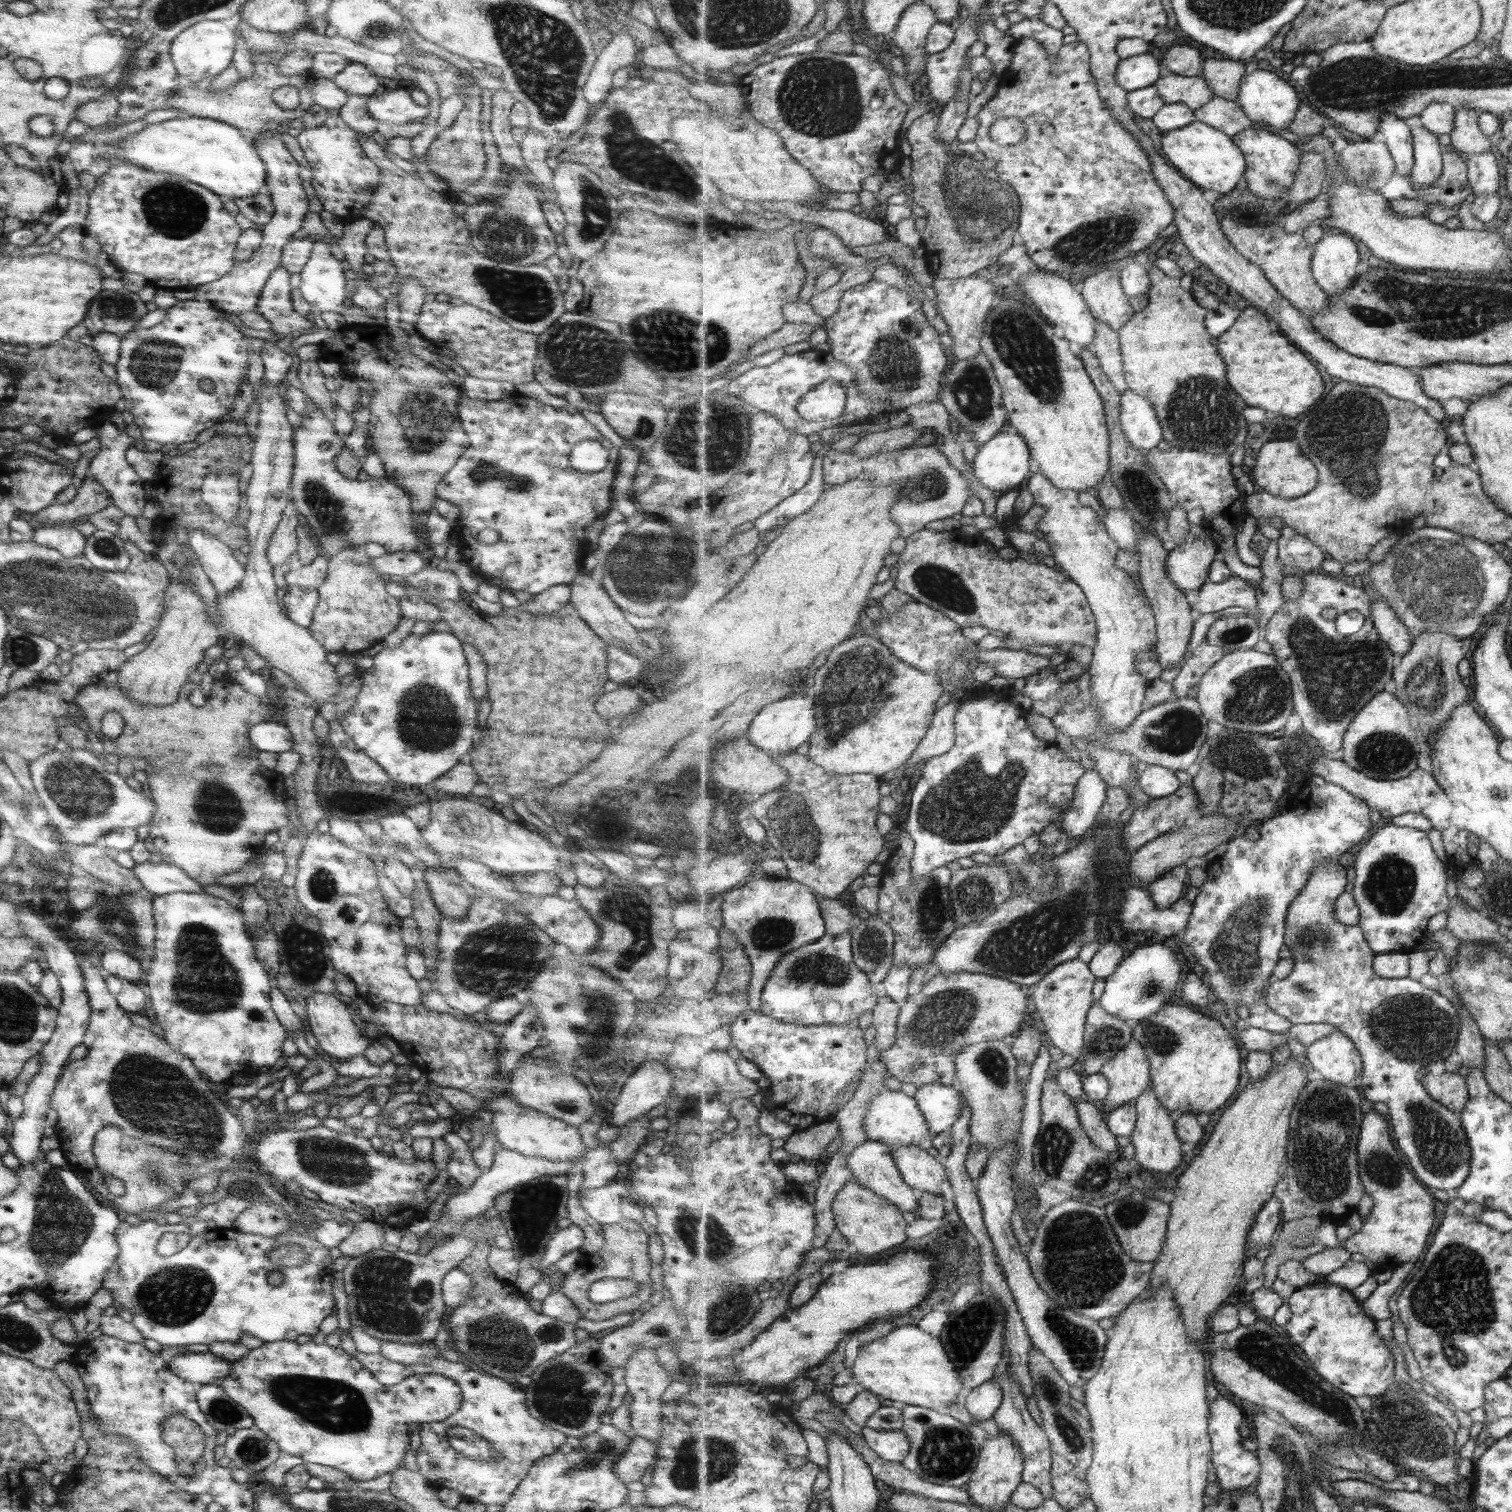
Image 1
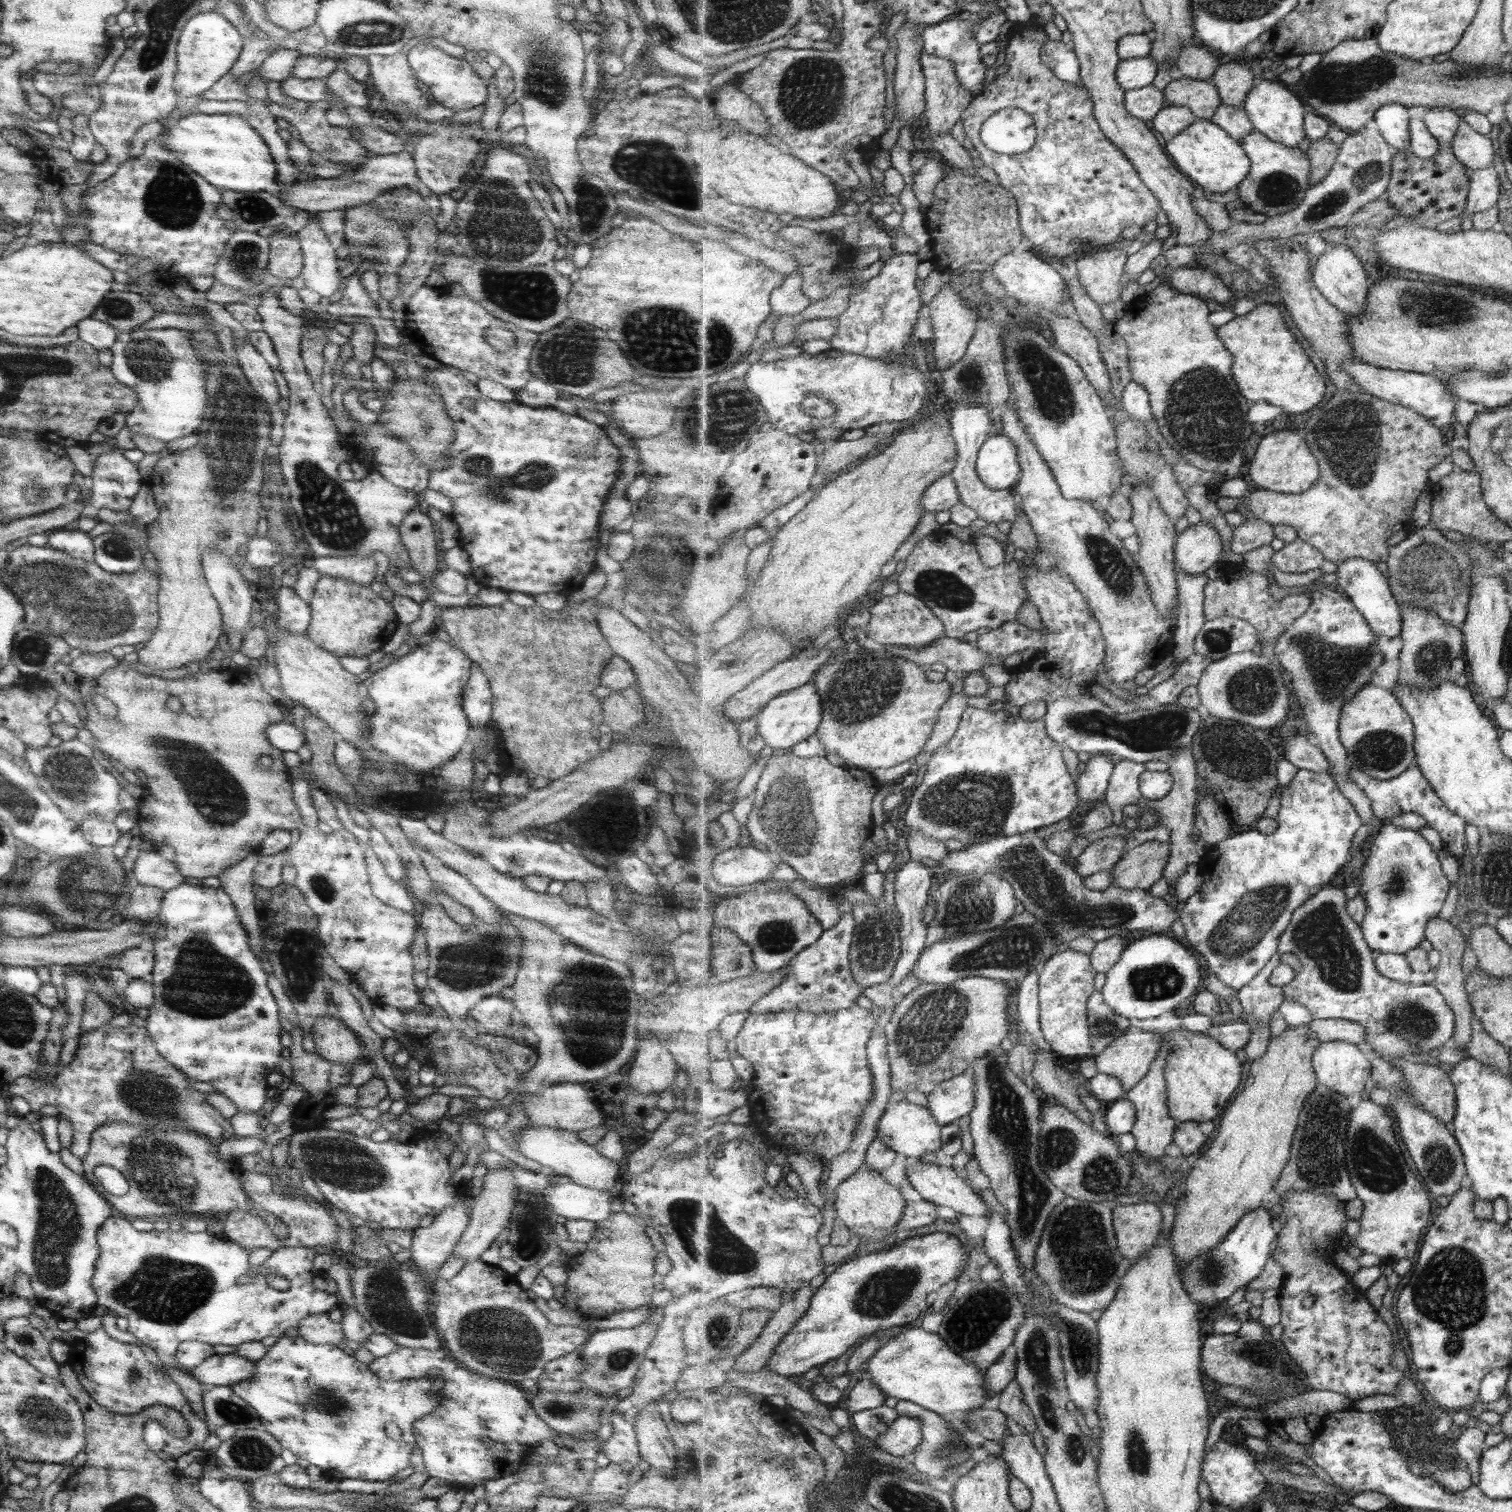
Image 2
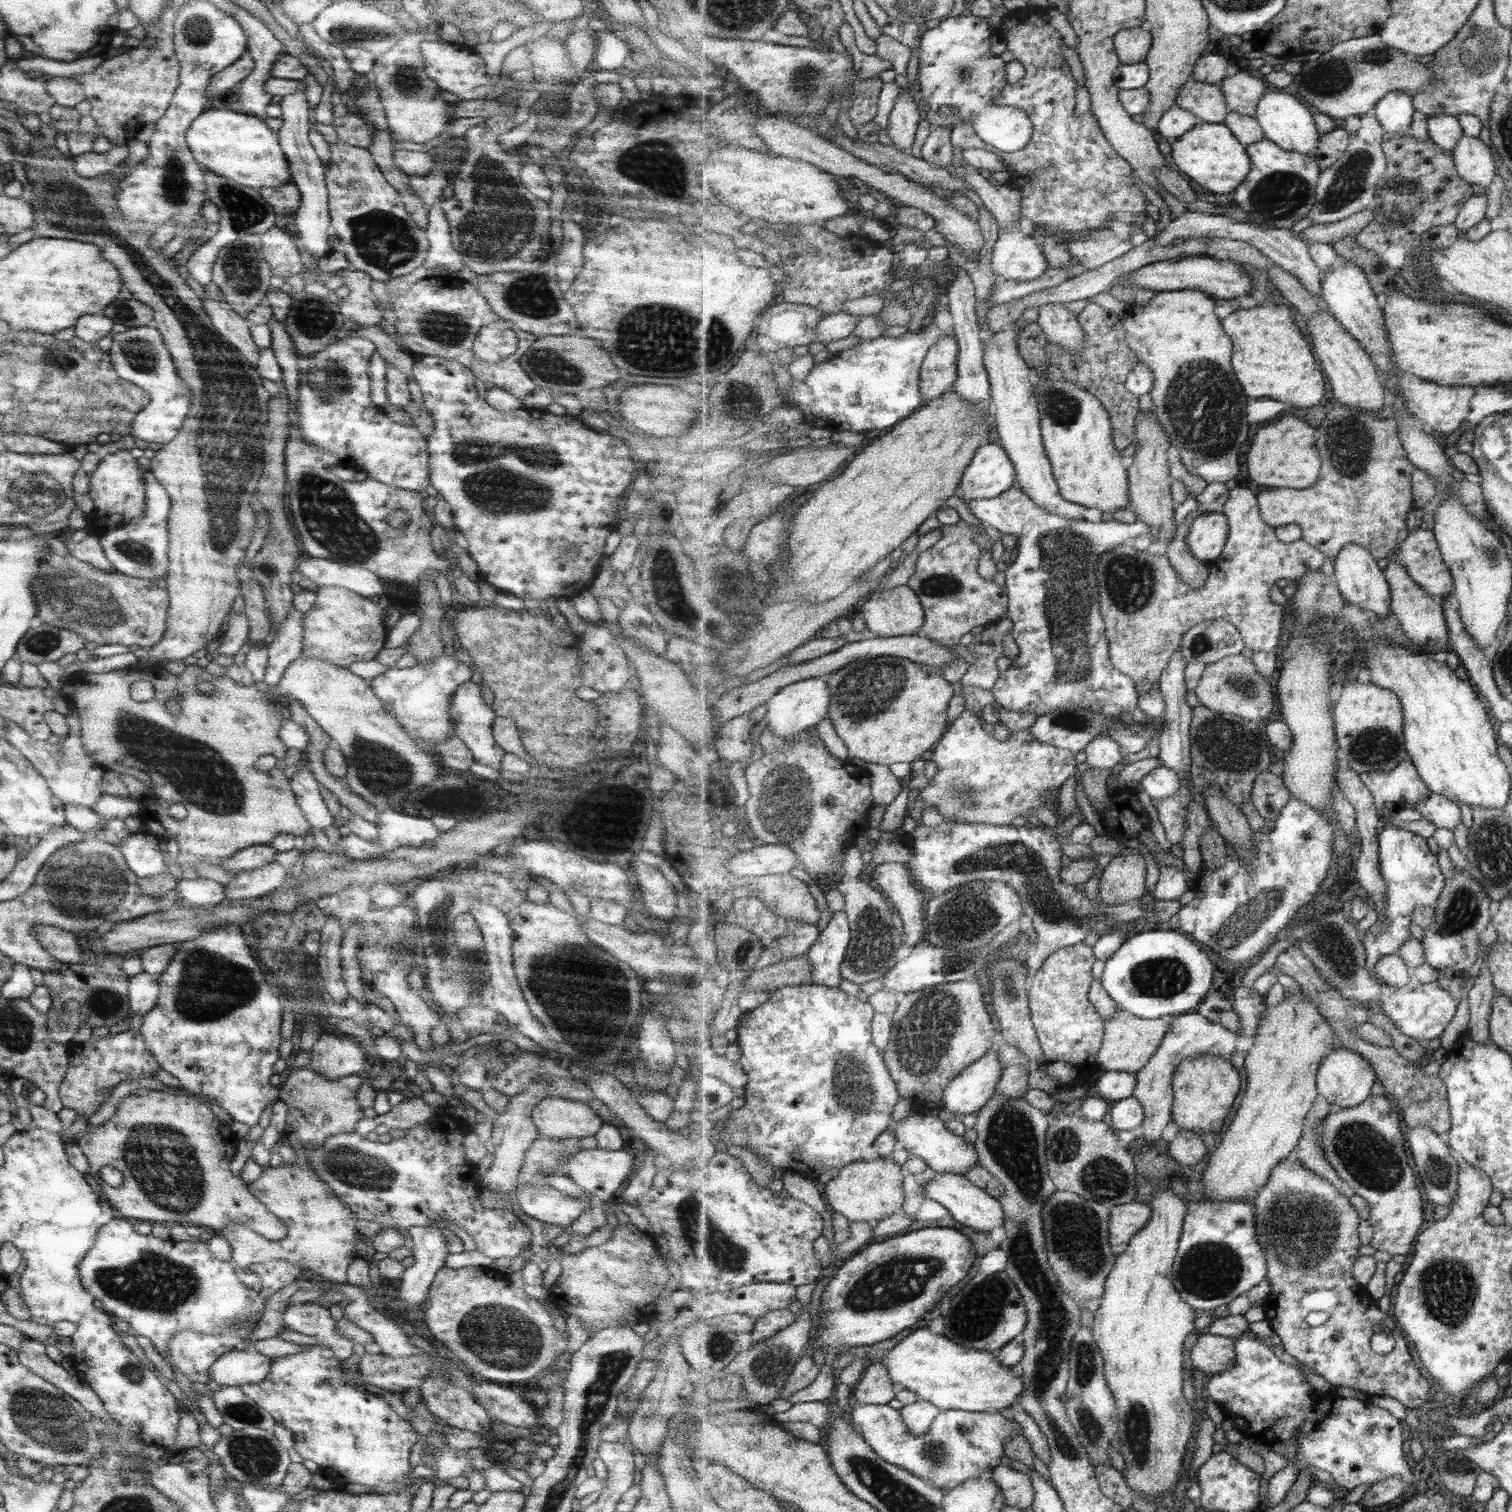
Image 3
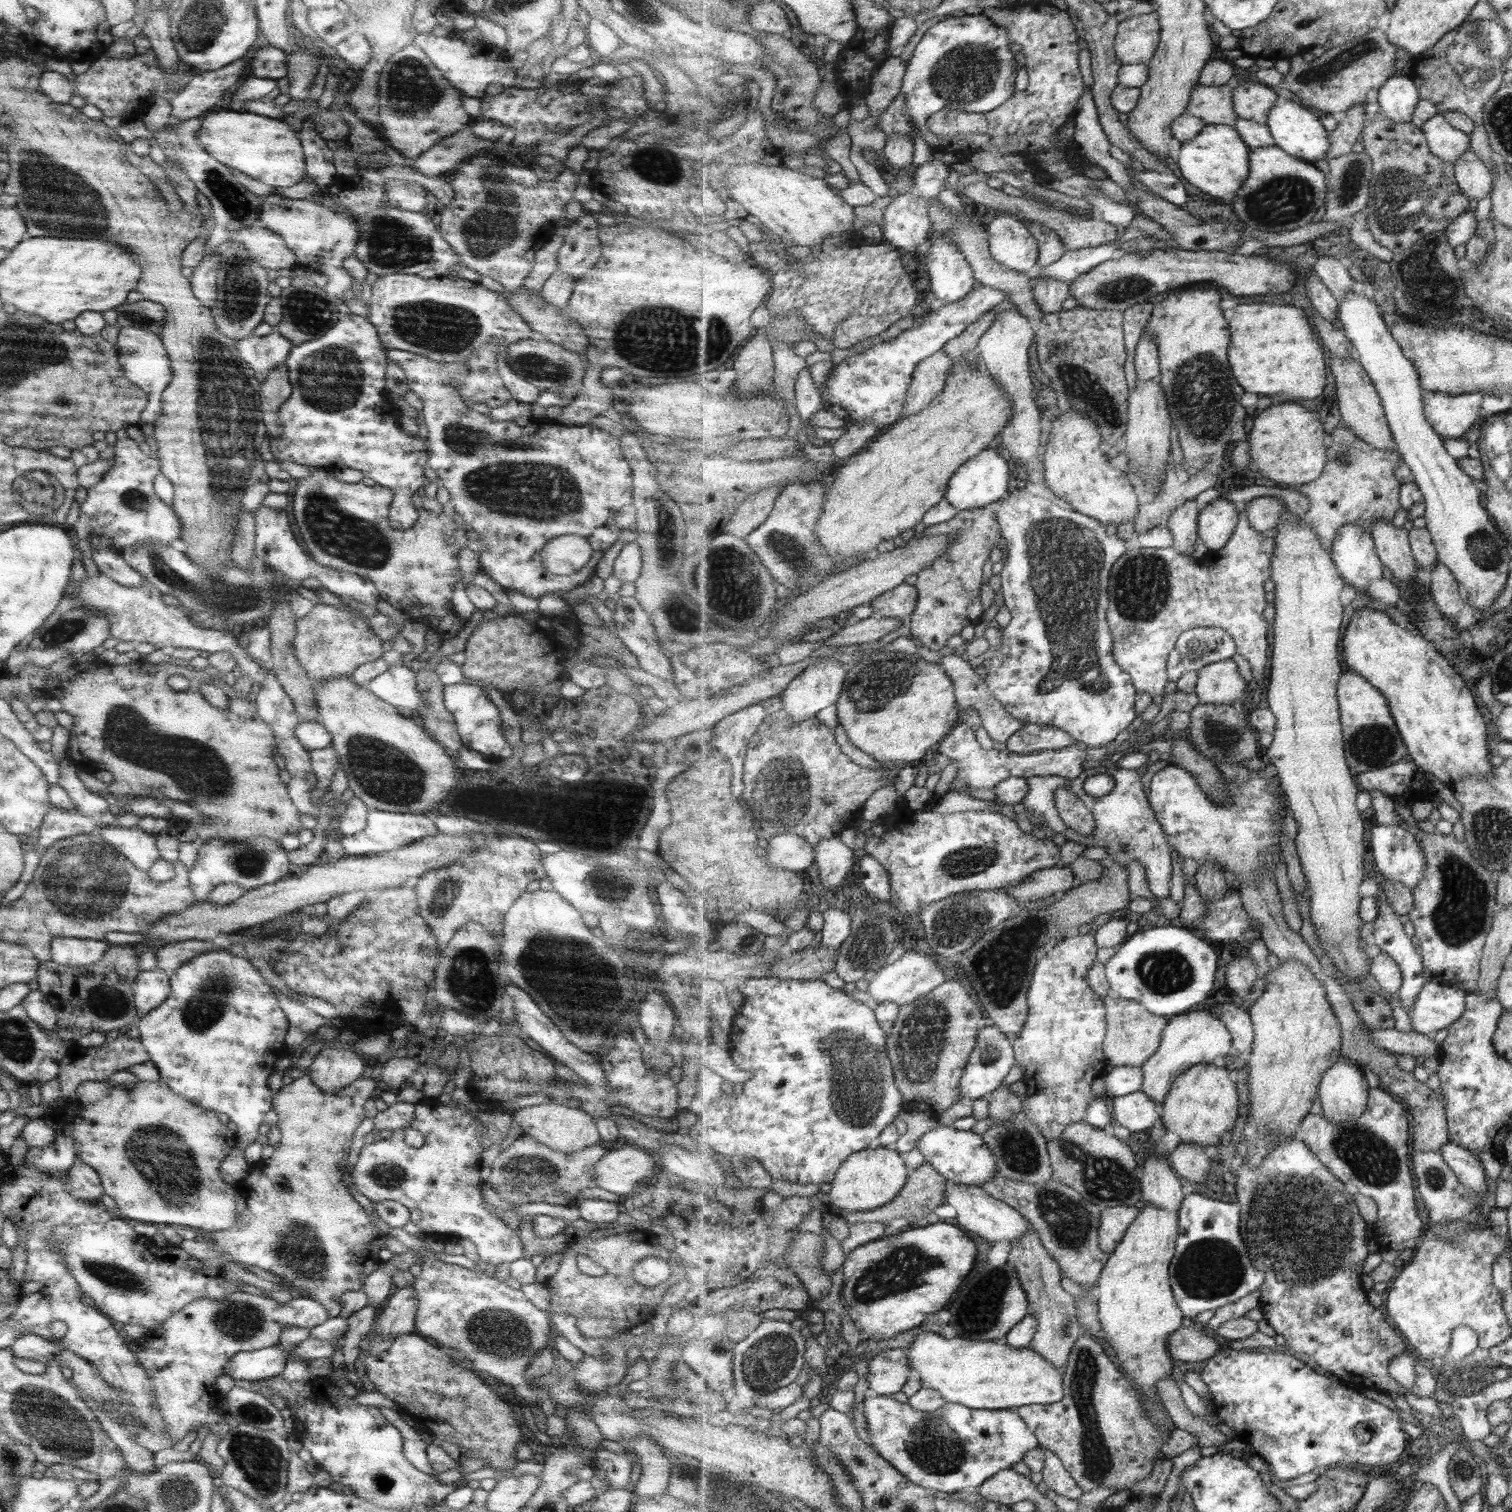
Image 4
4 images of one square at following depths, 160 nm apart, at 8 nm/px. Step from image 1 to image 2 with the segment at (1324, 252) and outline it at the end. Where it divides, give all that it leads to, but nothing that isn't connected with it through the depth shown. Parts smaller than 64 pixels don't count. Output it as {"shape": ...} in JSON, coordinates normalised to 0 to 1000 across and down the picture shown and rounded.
{"shape":[[[882,162],[882,165],[871,170],[868,179],[869,187],[873,192],[890,208],[900,208],[904,204],[906,190],[911,187],[903,180],[901,173],[896,169],[896,167],[891,162]]]}

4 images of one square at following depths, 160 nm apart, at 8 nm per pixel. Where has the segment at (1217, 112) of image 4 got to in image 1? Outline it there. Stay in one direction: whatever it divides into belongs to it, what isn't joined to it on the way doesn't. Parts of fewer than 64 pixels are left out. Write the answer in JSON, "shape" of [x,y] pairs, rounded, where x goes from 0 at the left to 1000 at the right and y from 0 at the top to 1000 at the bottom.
{"shape":[[[774,48],[767,52],[764,57],[766,58],[767,62],[771,65],[772,68],[782,67],[790,73],[796,71],[804,63],[803,60],[800,58],[800,55],[796,50],[786,51],[785,50]]]}

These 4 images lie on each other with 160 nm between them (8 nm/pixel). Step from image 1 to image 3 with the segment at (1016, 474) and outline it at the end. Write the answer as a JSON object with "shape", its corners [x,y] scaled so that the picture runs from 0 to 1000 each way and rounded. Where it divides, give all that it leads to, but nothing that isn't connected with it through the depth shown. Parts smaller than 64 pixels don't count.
{"shape":[[[653,292],[647,296],[644,306],[642,306],[635,319],[640,333],[645,330],[661,329],[672,321],[672,309],[668,302],[662,294]]]}

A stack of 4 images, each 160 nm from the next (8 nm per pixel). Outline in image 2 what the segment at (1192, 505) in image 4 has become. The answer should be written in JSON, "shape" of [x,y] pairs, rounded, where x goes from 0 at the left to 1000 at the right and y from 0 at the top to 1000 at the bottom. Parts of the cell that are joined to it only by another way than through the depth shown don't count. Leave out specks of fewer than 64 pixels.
{"shape":[[[779,376],[780,399],[774,431],[779,439],[783,439],[791,432],[790,427],[792,420],[798,411],[796,398],[800,384],[798,379],[788,380]]]}

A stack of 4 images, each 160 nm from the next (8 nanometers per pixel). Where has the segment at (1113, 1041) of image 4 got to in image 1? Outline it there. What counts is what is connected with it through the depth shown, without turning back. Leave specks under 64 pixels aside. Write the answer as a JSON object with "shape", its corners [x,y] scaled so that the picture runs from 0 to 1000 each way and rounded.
{"shape":[[[753,687],[746,689],[731,702],[728,710],[735,716],[733,726],[727,729],[731,737],[741,731],[751,729],[763,718],[761,700]]]}

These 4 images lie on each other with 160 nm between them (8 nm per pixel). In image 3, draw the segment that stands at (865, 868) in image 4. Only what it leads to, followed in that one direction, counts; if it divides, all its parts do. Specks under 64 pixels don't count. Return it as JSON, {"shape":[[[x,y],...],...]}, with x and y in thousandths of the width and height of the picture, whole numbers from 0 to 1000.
{"shape":[[[587,570],[580,572],[575,572],[572,577],[573,582],[579,586],[588,595],[589,599],[595,604],[595,607],[597,609],[597,618],[599,625],[603,626],[604,628],[605,626],[612,623],[612,614],[610,612],[610,597],[614,595],[614,591],[608,584],[605,584],[603,577],[600,575],[599,571],[595,570]]]}

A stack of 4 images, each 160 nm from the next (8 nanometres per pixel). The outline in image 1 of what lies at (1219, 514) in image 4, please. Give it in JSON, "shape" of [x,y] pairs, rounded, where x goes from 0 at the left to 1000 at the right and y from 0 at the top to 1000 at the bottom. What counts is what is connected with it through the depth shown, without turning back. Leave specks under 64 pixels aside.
{"shape":[[[787,356],[773,365],[772,378],[783,392],[791,393],[799,384],[806,362],[803,358]]]}

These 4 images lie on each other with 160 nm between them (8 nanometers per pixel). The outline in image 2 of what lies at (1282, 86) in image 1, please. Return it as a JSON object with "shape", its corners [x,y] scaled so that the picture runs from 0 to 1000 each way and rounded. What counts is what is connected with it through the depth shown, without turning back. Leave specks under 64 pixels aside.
{"shape":[[[838,52],[831,54],[826,62],[823,72],[831,86],[837,89],[838,91],[843,92],[843,94],[847,94],[850,97],[859,97],[863,91],[865,92],[863,83],[864,70],[858,62],[855,62],[849,56],[845,56]]]}

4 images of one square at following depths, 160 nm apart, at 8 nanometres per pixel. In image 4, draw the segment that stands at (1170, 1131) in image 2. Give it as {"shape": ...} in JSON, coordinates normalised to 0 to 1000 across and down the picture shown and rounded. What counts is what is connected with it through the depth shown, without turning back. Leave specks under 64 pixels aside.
{"shape":[[[800,668],[786,669],[773,674],[772,679],[769,685],[769,690],[765,696],[760,702],[755,704],[757,718],[755,722],[761,724],[767,730],[769,730],[771,725],[776,720],[777,714],[788,705],[795,703],[801,704],[806,698],[812,698],[816,696],[816,686],[806,672]]]}

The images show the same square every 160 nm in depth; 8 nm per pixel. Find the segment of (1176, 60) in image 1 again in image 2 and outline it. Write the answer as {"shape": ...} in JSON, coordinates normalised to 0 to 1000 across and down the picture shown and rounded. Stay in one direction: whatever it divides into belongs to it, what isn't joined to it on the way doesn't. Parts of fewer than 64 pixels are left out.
{"shape":[[[794,30],[784,31],[777,41],[777,45],[782,50],[790,53],[801,54],[807,44],[807,38],[804,34]]]}

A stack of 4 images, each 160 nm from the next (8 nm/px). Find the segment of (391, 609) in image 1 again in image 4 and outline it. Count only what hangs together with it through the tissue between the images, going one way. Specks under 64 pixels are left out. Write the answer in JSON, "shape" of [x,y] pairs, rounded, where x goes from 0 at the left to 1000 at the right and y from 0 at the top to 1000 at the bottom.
{"shape":[[[208,398],[200,409],[196,409],[192,430],[207,454],[218,448],[230,448],[236,440],[252,435],[253,424],[244,417],[241,409],[229,400],[223,403],[212,398]]]}

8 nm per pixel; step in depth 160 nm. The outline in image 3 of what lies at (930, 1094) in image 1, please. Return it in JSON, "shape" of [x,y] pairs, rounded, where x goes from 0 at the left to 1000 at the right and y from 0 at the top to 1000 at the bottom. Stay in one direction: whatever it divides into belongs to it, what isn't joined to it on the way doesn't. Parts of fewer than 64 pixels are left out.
{"shape":[[[655,694],[628,716],[621,731],[634,739],[647,736],[659,723],[663,708],[661,696]]]}

